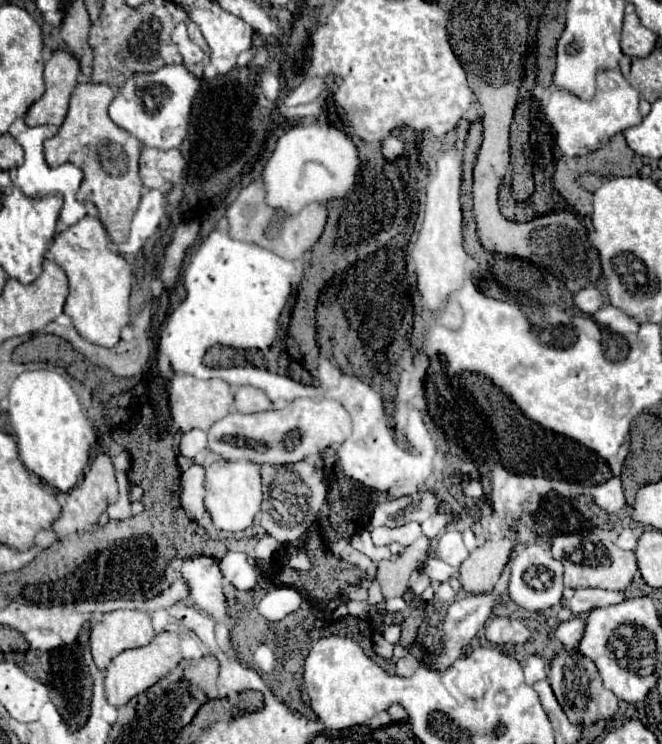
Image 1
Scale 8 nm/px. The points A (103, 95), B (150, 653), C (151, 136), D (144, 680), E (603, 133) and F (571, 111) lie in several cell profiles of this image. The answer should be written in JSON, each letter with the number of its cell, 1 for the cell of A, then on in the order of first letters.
{"A":1,"B":2,"C":3,"D":2,"E":4,"F":4}

